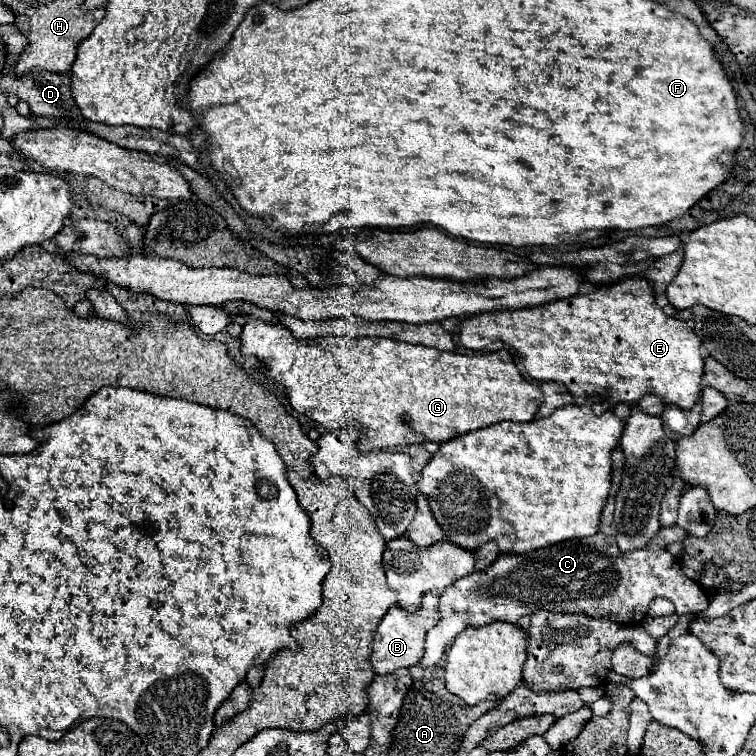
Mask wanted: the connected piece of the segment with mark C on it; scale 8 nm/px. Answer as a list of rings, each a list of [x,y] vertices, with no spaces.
[[[619,446],[611,452],[611,462],[613,486],[601,512],[599,532],[589,538],[565,540],[529,554],[499,554],[489,568],[481,572],[477,570],[465,576],[465,580],[457,580],[445,588],[445,592],[439,596],[441,620],[427,632],[425,656],[419,660],[419,668],[437,666],[437,662],[443,658],[443,652],[467,626],[483,626],[493,620],[515,624],[523,614],[533,614],[541,608],[547,608],[549,612],[583,612],[593,618],[615,620],[617,624],[641,622],[651,600],[659,596],[669,598],[679,616],[707,610],[707,592],[699,582],[689,580],[681,570],[679,560],[665,550],[667,544],[685,540],[687,534],[681,528],[661,528],[657,538],[647,548],[629,554],[619,552],[615,542],[617,532],[613,526],[613,498],[623,474],[623,452]]]

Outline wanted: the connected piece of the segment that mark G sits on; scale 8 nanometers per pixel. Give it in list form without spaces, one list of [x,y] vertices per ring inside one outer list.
[[[249,320],[243,326],[241,332],[241,356],[245,358],[257,358],[263,368],[265,368],[265,376],[271,378],[277,384],[277,378],[297,378],[297,382],[289,382],[289,392],[291,394],[313,394],[313,408],[309,412],[313,412],[313,416],[309,414],[309,418],[313,418],[315,422],[323,424],[327,428],[327,432],[335,432],[341,428],[349,428],[355,426],[361,434],[361,448],[358,448],[359,438],[353,439],[357,449],[361,452],[369,452],[369,450],[383,450],[383,448],[393,448],[393,446],[401,446],[401,444],[425,444],[425,442],[445,442],[451,440],[455,436],[467,434],[471,430],[479,430],[479,428],[487,428],[493,426],[495,422],[503,422],[503,420],[513,420],[513,422],[531,422],[533,416],[537,414],[537,408],[541,404],[541,390],[537,384],[527,382],[515,362],[513,356],[509,354],[509,350],[497,350],[491,354],[481,355],[463,355],[457,352],[441,351],[435,348],[427,348],[427,346],[415,346],[415,344],[407,344],[407,342],[395,342],[391,338],[373,337],[373,336],[357,336],[357,338],[349,338],[349,336],[319,336],[315,340],[297,340],[291,336],[291,332],[281,326],[281,324],[273,324],[273,322],[261,322],[261,320]]]

